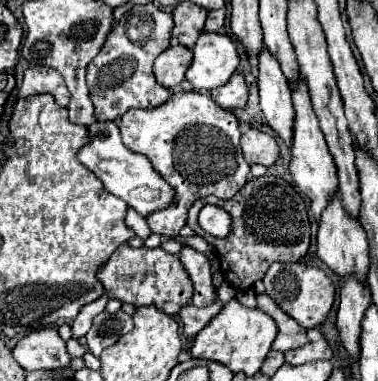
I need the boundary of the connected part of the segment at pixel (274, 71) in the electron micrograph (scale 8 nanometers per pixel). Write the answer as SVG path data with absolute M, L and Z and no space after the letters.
M263 48L259 54L259 98L267 124L287 146L291 146L295 120L291 90L279 62L267 52L267 48Z

